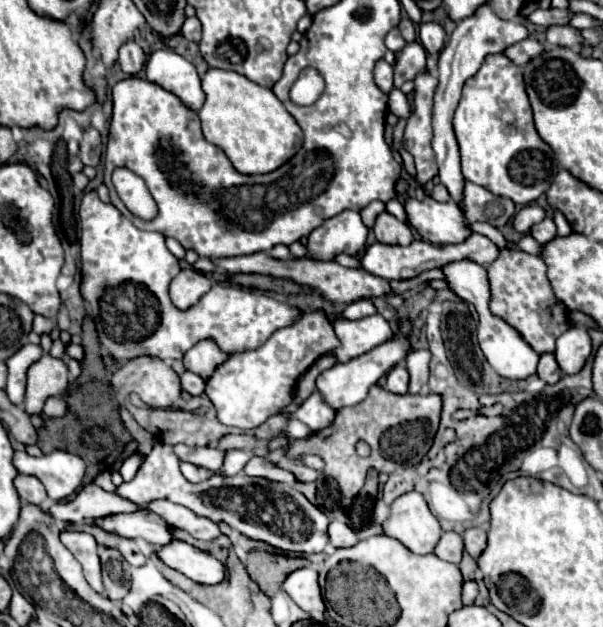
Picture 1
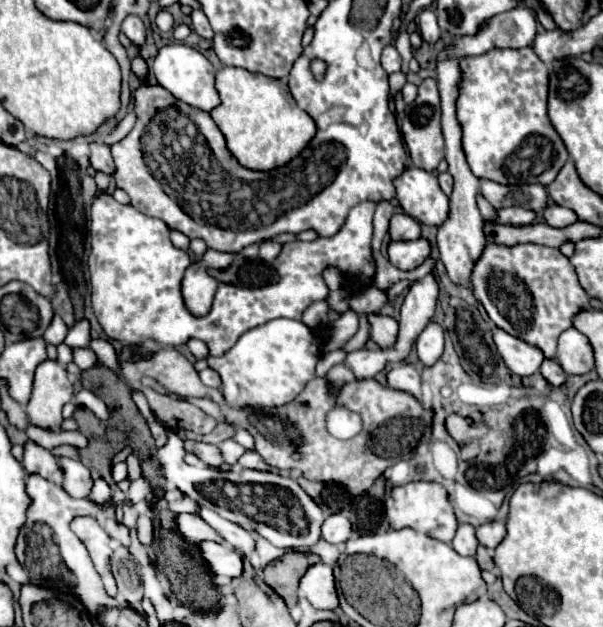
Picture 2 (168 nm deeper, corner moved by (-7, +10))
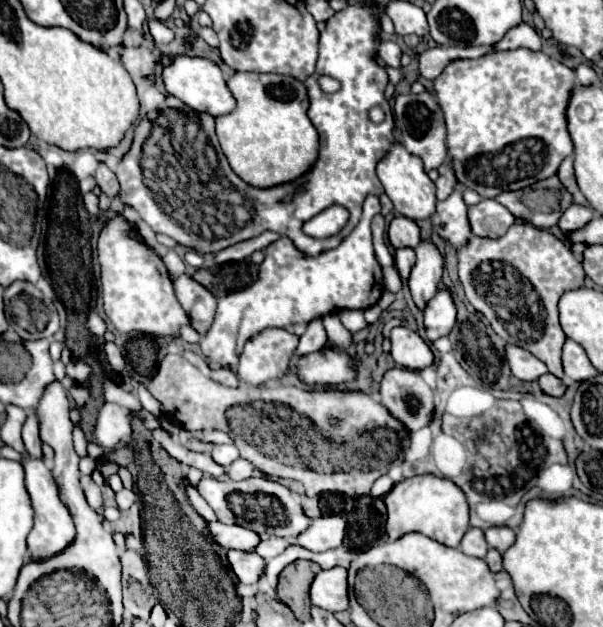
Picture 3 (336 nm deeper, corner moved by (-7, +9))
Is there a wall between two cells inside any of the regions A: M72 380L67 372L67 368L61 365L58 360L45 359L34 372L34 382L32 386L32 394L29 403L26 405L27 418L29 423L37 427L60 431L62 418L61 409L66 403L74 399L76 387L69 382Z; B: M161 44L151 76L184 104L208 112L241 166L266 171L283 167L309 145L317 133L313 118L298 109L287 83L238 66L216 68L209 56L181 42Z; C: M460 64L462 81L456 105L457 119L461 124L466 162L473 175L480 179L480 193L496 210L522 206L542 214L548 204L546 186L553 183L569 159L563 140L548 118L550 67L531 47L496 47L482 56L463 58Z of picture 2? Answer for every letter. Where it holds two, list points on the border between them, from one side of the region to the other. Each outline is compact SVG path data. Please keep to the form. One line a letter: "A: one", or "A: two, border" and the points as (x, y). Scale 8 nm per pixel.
A: one
B: two, border (217, 68), (213, 82), (219, 102), (210, 112)
C: two, border (480, 179), (492, 179), (503, 184), (538, 183), (545, 187)

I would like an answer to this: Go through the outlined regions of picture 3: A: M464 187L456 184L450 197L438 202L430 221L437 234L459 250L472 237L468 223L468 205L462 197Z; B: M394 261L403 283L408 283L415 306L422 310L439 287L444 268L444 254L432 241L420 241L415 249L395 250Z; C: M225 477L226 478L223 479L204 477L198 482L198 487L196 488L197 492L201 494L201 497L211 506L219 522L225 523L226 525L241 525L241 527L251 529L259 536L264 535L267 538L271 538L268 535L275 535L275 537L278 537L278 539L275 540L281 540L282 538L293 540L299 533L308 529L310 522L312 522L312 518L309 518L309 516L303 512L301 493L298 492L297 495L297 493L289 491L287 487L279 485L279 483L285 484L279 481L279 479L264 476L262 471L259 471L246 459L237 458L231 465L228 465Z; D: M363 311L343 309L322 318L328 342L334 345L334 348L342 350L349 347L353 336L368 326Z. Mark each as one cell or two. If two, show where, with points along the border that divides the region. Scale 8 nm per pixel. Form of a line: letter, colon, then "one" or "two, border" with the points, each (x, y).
A: one
B: two, border (414, 249), (415, 262), (407, 282)
C: two, border (263, 476), (250, 476), (241, 480), (226, 478)
D: two, border (336, 313), (340, 322), (353, 335)

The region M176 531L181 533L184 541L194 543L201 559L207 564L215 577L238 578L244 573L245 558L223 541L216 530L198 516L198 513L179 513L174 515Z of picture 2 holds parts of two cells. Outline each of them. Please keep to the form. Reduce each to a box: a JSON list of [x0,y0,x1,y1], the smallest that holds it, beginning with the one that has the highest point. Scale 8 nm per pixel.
[[173,513,223,544],[196,540,245,578]]

